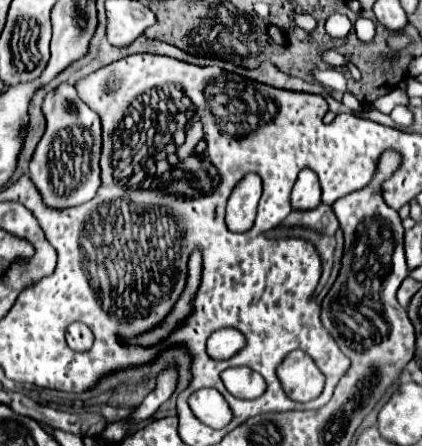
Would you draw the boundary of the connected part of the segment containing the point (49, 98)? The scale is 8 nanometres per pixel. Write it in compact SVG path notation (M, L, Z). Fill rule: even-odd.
M63 83L43 99L43 115L47 121L45 133L31 157L29 177L39 189L43 203L49 207L65 209L87 203L95 197L99 187L99 155L101 155L101 123L73 91ZM67 101L77 101L77 107L67 107Z

